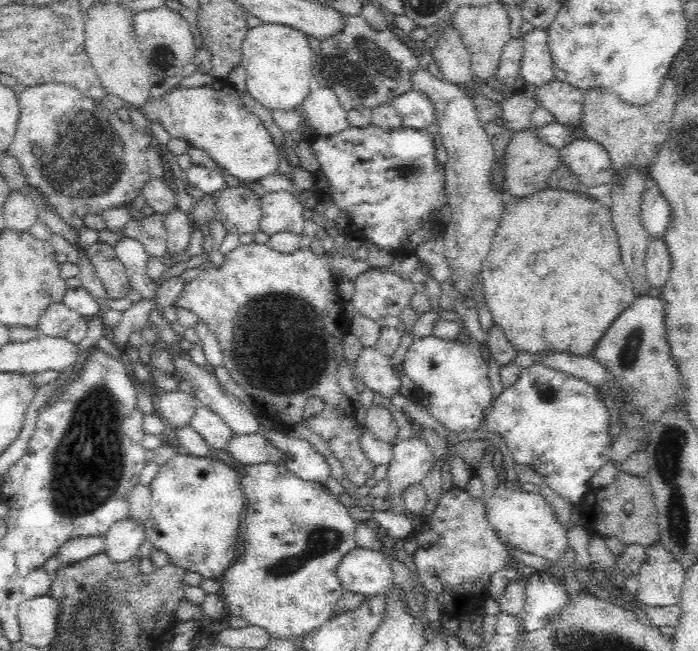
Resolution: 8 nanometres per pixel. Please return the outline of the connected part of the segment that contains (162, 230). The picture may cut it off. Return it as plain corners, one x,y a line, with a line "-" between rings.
154,213
140,219
130,219
125,226
125,236
143,244
150,258
161,259
166,255
167,236
164,215

